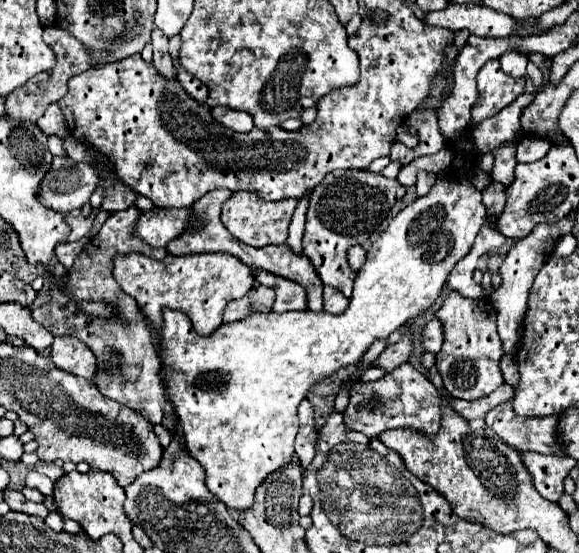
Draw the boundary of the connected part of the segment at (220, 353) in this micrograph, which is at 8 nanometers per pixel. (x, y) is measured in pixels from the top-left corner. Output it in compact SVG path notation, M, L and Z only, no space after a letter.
M438 177L430 193L404 207L388 229L372 243L366 265L354 279L350 305L340 315L326 311L286 311L250 315L236 323L220 325L212 335L198 337L190 319L172 309L164 309L160 331L160 355L168 381L168 397L176 409L178 425L186 449L206 471L208 491L234 511L254 505L256 489L278 469L294 461L294 439L298 433L298 405L316 383L334 375L338 369L356 365L376 339L386 339L412 319L424 315L446 285L454 265L470 251L476 233L486 223L482 195L470 181L460 177Z

